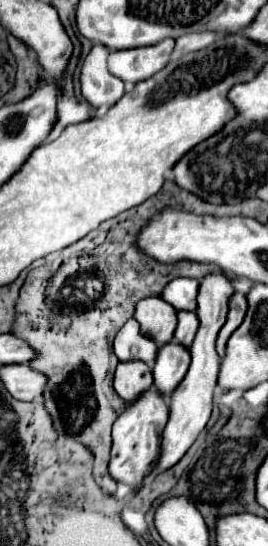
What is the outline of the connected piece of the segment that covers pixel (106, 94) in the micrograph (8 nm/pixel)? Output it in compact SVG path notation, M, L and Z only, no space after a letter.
M94 43L82 65L82 95L96 109L112 107L124 95L124 83L108 71L108 55L108 47Z

